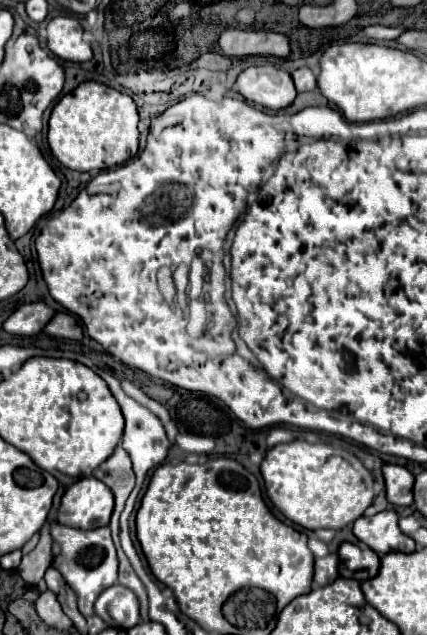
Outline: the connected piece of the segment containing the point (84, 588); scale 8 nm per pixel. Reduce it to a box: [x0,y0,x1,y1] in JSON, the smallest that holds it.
[50,522,118,618]

